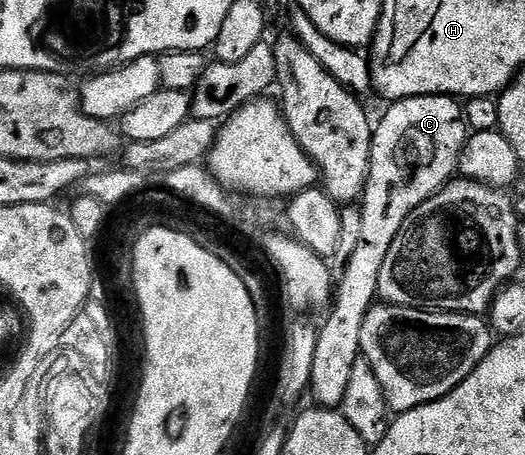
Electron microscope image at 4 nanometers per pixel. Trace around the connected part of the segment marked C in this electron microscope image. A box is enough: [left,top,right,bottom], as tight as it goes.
[309,94,467,407]

